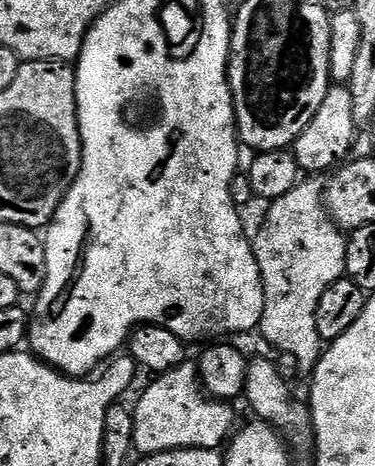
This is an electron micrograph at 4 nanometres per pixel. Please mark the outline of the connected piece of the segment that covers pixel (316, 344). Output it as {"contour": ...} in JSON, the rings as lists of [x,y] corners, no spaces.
{"contour":[[[305,177],[291,193],[283,193],[283,197],[272,200],[268,204],[269,212],[265,215],[265,224],[261,227],[257,239],[252,240],[253,255],[259,265],[259,273],[263,281],[265,308],[261,318],[259,334],[273,347],[278,347],[281,355],[290,355],[298,359],[300,366],[306,369],[316,367],[323,354],[323,341],[319,337],[319,329],[315,325],[315,313],[319,309],[319,297],[327,293],[327,289],[335,281],[345,275],[347,261],[347,235],[342,228],[333,222],[326,203],[327,187],[317,177]]]}

